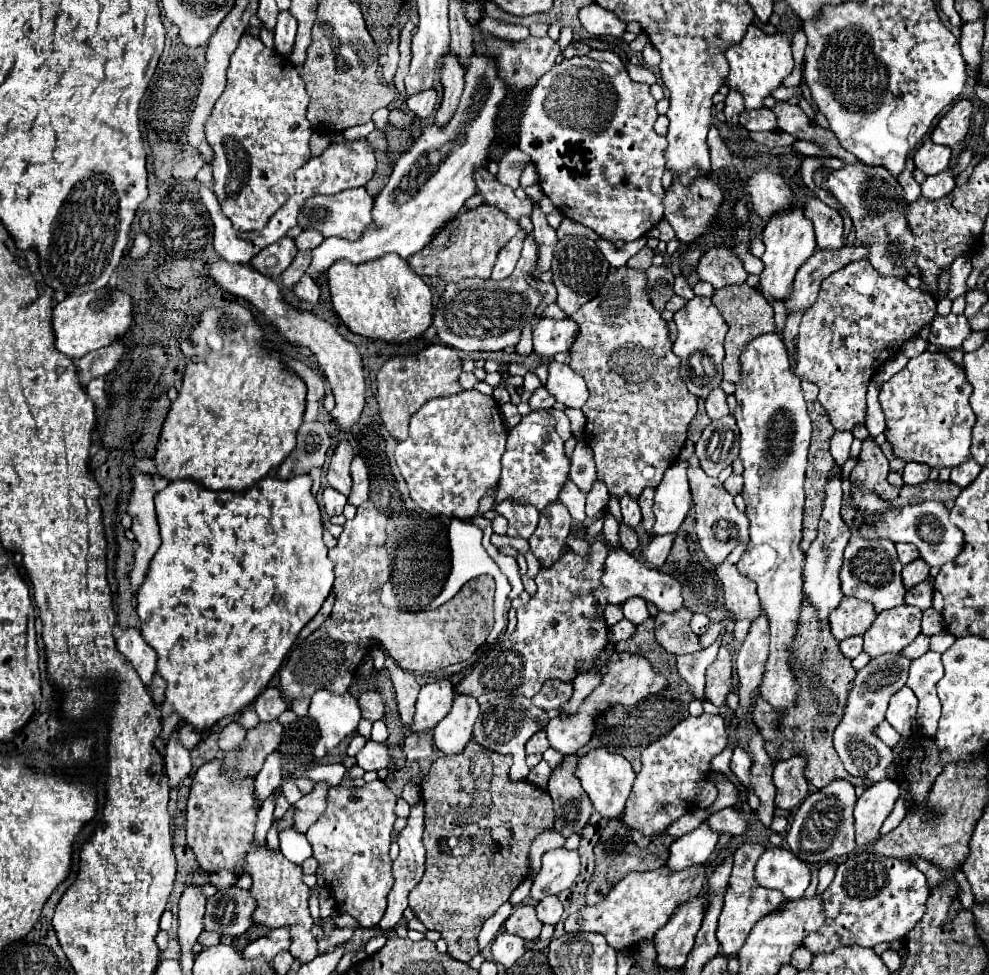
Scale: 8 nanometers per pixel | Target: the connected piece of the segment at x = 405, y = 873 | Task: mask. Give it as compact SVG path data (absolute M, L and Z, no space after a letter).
M418 799L416 805L410 807L410 817L406 819L406 827L400 831L398 835L398 845L400 845L400 855L398 859L394 861L394 867L392 867L392 875L396 879L390 895L388 895L388 909L384 913L384 917L380 919L380 923L374 927L374 929L368 929L368 935L372 933L382 933L382 931L388 931L392 927L396 927L400 921L402 921L402 913L404 909L408 907L408 893L416 887L416 883L420 883L422 875L424 875L424 857L426 857L426 849L424 849L424 843L422 843L422 831L424 831L424 801Z

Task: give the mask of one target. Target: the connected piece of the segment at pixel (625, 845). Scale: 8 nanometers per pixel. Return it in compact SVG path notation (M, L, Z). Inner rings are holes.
M612 819L608 823L608 827L602 831L600 841L594 847L596 867L594 867L594 875L592 875L588 891L586 891L586 903L588 905L600 903L600 899L604 899L604 895L618 881L622 881L626 875L630 875L634 871L652 871L652 869L658 869L658 867L666 865L668 853L670 853L670 845L672 845L672 837L670 835L656 837L646 849L638 849L632 841L628 841L628 835L630 835L630 831L628 831L628 827L624 827L624 823L620 823L620 819Z

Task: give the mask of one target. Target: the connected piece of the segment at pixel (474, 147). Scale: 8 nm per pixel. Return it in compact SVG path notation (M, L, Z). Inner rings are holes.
M474 49L464 73L464 93L452 119L448 125L438 125L430 119L424 121L422 135L402 153L394 165L390 181L376 197L372 215L378 229L364 231L362 239L356 243L336 237L324 239L312 251L312 263L306 273L312 277L324 275L336 259L364 263L386 253L398 253L402 259L408 259L416 251L422 251L428 241L432 241L432 237L458 215L466 199L476 193L474 173L478 169L486 169L488 147L496 137L496 117L506 95L508 87L502 79L498 79L498 67L492 57ZM478 89L488 89L488 93L482 97L480 105L474 107L474 93Z

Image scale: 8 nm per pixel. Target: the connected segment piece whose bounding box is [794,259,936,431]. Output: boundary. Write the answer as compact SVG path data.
M868 259L850 263L822 281L816 303L804 313L796 343L798 353L794 371L798 377L806 377L808 381L820 387L818 401L828 411L832 425L838 431L852 431L854 425L864 423L866 389L872 375L878 371L880 365L884 365L892 355L896 355L902 349L904 341L912 339L914 335L920 333L922 327L930 325L934 317L936 317L936 301L928 293L920 289L910 289L898 277L880 277L868 263Z

